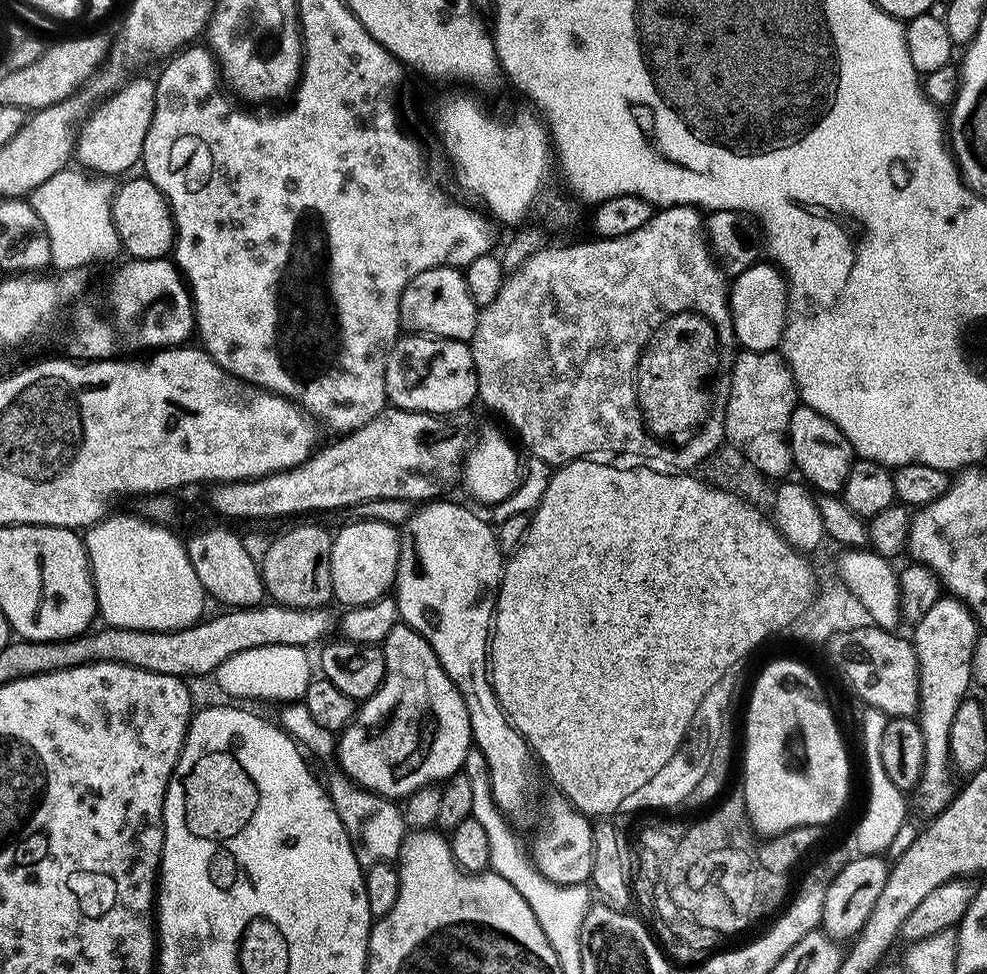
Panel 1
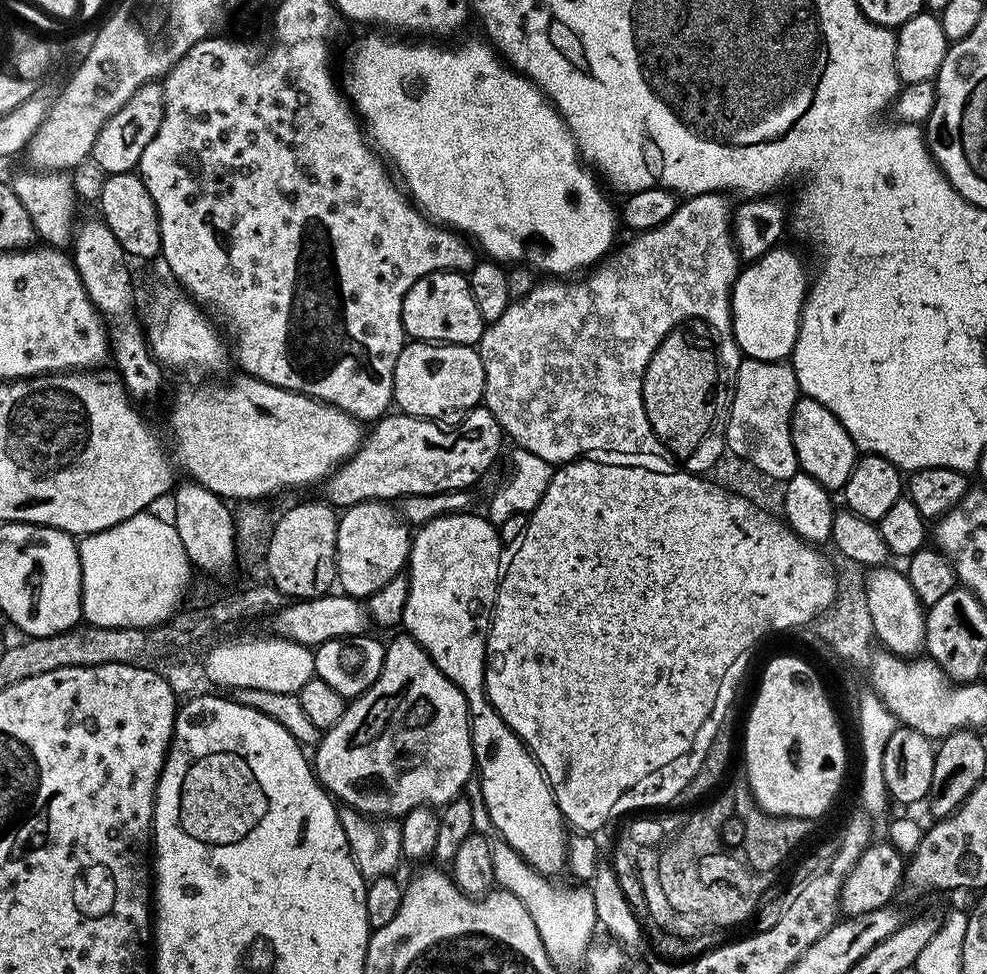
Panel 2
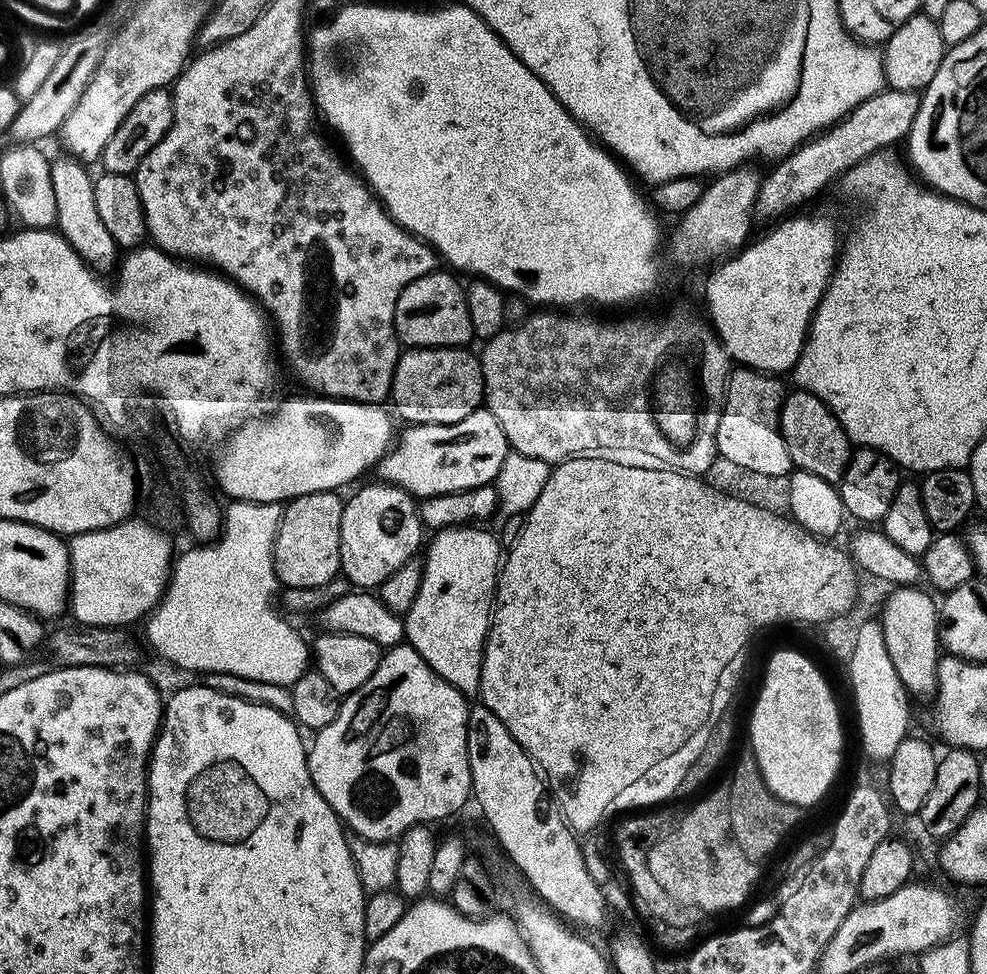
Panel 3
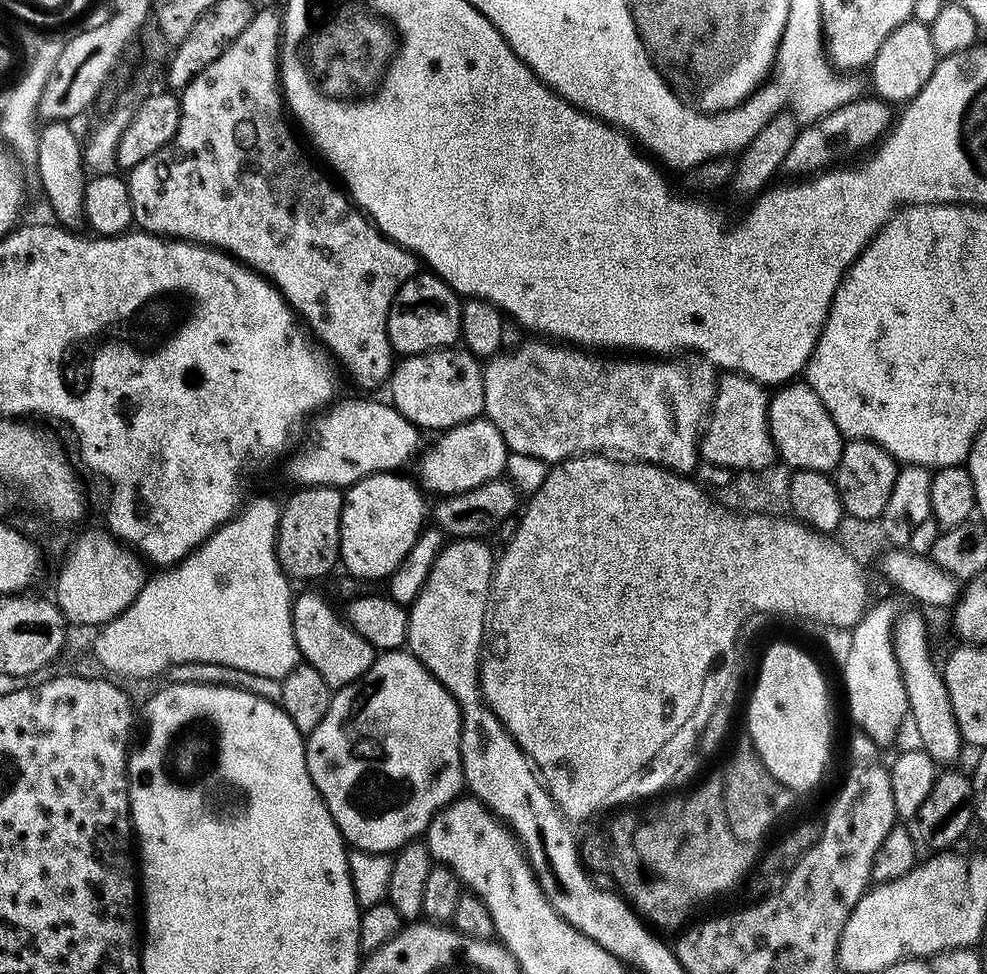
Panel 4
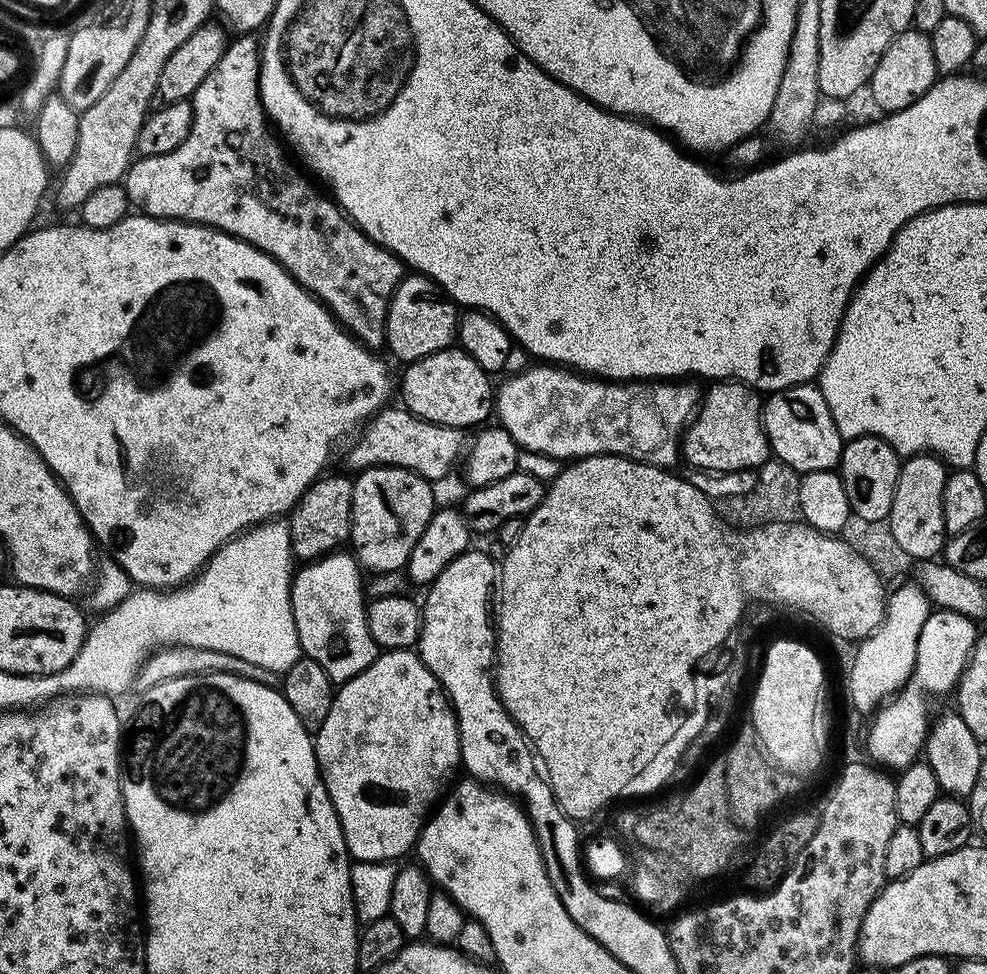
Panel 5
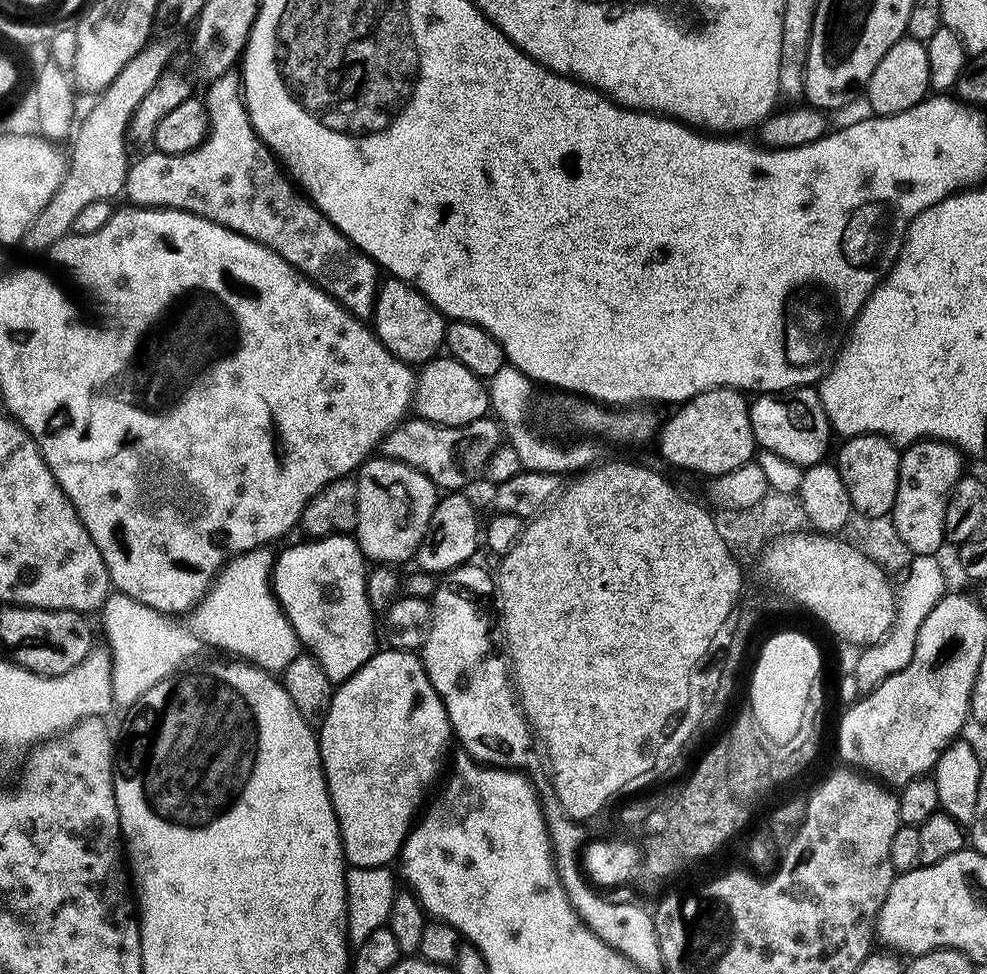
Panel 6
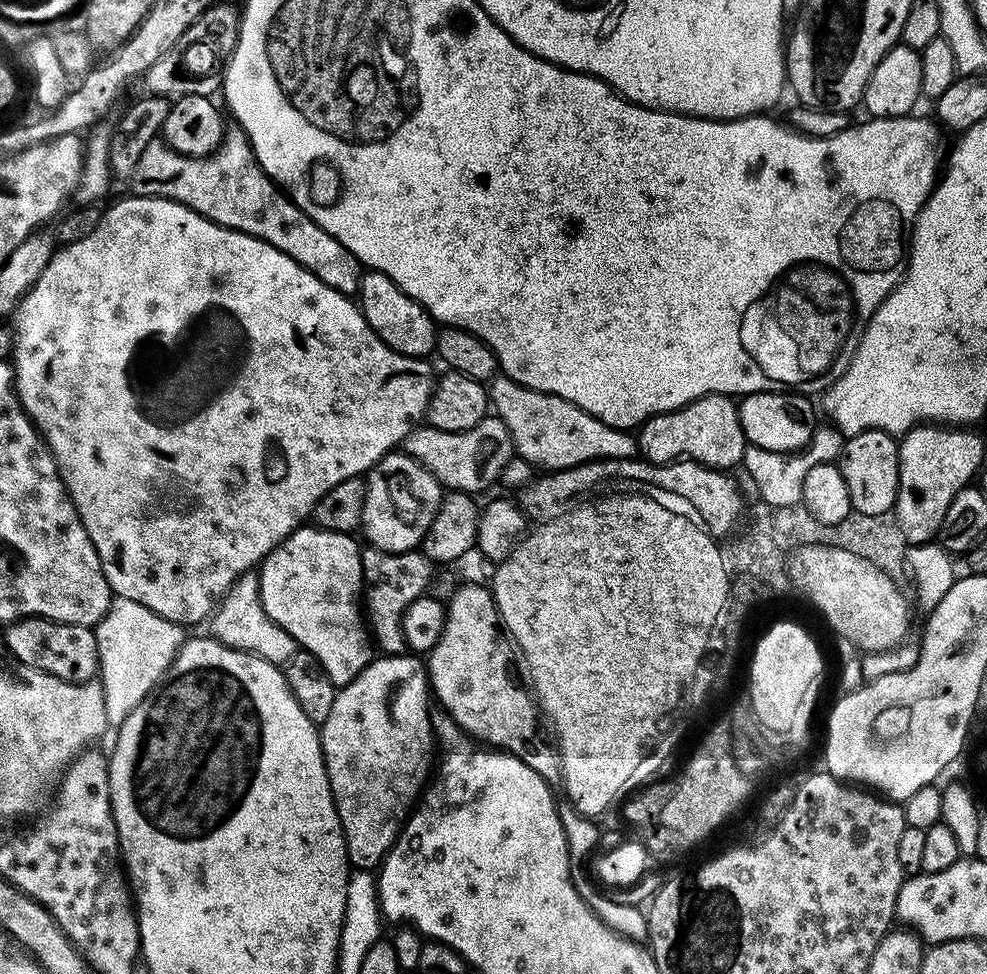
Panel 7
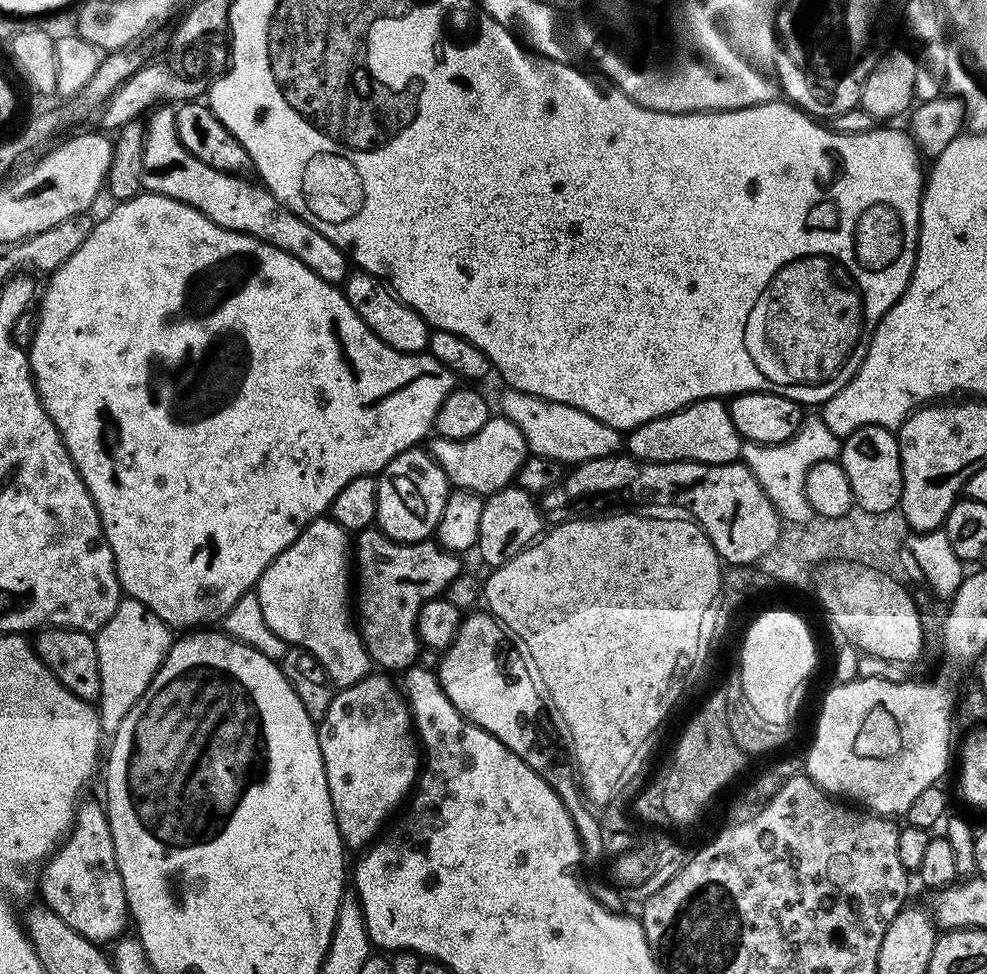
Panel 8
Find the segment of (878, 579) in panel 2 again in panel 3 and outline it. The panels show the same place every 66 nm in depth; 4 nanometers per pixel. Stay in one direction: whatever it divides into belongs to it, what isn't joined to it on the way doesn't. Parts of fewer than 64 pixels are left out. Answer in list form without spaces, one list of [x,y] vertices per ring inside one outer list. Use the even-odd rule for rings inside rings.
[[[896,586],[878,612],[886,651],[905,693],[931,697],[936,690],[936,666],[942,656],[938,627],[938,604],[920,586]]]

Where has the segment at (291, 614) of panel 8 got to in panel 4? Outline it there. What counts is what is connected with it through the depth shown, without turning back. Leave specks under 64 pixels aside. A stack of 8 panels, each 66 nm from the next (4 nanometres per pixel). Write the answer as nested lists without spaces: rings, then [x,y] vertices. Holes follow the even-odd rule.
[[[306,592],[293,599],[292,625],[301,657],[312,664],[334,690],[356,684],[376,661],[378,652],[372,643],[356,632],[347,619],[341,613],[339,616],[316,592]]]

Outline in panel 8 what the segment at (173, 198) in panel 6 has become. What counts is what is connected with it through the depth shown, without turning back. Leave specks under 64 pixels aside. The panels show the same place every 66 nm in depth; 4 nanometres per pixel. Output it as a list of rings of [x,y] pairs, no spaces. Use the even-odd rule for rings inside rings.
[[[160,106],[155,109],[156,116],[149,115],[146,120],[146,143],[144,145],[145,173],[168,176],[167,195],[173,196],[183,204],[199,208],[200,213],[210,218],[218,226],[229,228],[232,232],[243,232],[265,244],[272,244],[278,250],[298,258],[318,278],[337,286],[343,285],[350,271],[350,261],[344,251],[330,238],[318,234],[298,214],[294,214],[285,204],[280,204],[274,194],[259,183],[247,184],[240,174],[214,170],[198,158],[194,158],[176,139],[176,114],[171,107]]]

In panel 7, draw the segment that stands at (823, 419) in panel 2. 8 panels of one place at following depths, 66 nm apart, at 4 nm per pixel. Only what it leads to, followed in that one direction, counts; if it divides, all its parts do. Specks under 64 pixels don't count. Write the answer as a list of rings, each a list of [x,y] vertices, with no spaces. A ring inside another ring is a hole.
[[[765,390],[750,392],[739,401],[740,421],[745,441],[762,450],[796,453],[807,448],[815,434],[818,421],[818,408],[804,396],[795,396],[792,390]]]

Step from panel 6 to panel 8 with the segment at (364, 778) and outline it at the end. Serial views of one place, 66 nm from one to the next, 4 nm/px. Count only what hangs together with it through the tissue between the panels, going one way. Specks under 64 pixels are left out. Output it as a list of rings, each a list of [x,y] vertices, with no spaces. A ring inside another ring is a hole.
[[[370,674],[354,686],[339,689],[318,724],[326,782],[340,837],[349,849],[363,850],[381,835],[384,819],[405,803],[422,767],[408,701],[387,679],[391,680],[384,674]]]

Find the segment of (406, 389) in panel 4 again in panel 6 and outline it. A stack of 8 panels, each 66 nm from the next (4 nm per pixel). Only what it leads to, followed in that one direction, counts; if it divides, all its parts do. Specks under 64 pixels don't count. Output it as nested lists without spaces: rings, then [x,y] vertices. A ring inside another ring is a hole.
[[[441,354],[419,369],[416,378],[414,412],[421,420],[460,428],[464,424],[485,419],[489,415],[489,389],[485,381],[470,370],[466,370],[462,362],[453,360],[447,354]]]

